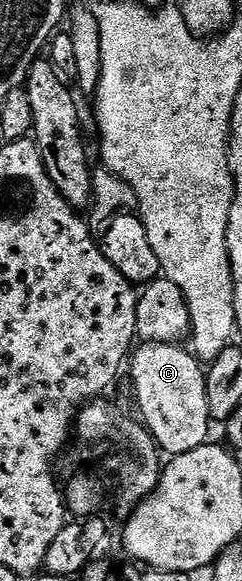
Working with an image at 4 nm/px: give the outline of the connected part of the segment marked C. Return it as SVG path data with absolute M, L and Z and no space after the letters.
M148 342L130 355L129 370L130 366L135 402L139 405L138 417L155 438L160 451L174 456L193 452L193 448L204 445L213 421L206 399L207 375L194 353L179 344L170 346Z

